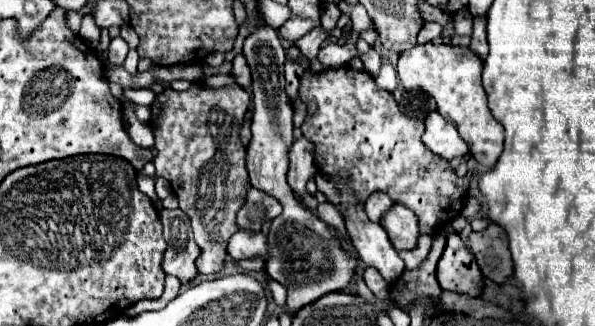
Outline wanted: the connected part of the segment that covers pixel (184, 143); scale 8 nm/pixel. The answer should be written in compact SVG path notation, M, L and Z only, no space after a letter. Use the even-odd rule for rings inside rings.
M192 84L184 92L176 92L166 88L156 96L152 104L150 128L154 130L156 150L154 166L156 176L162 176L170 182L172 192L180 200L180 208L188 214L194 230L194 240L202 248L200 258L196 260L196 268L200 274L214 274L222 268L226 260L226 240L238 230L236 214L246 202L246 194L252 188L246 170L246 148L240 142L240 128L244 122L244 114L250 106L250 96L244 88L232 84L224 88L208 88L204 84Z

